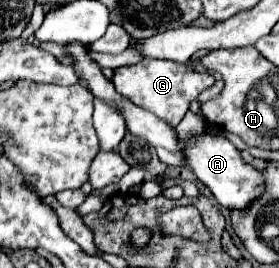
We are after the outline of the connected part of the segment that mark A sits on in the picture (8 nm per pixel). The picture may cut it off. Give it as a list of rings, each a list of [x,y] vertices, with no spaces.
[[[203,131],[199,135],[191,135],[185,141],[179,139],[179,145],[181,145],[183,157],[185,157],[185,165],[191,169],[191,173],[195,175],[197,181],[201,181],[205,187],[211,189],[211,193],[215,195],[219,205],[223,205],[227,209],[245,209],[261,193],[263,179],[261,179],[259,171],[241,159],[239,151],[235,149],[235,145],[229,139],[209,135]]]

